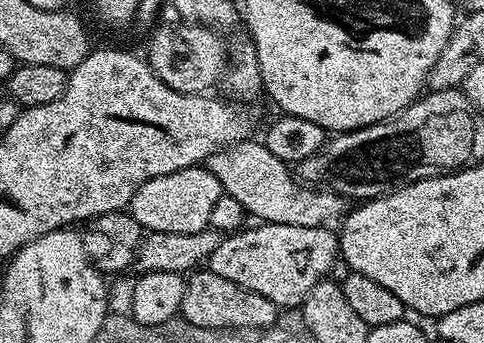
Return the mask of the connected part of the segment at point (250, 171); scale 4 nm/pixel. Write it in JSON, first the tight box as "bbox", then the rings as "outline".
{"bbox":[205,139,349,227],"outline":[[[252,139],[250,141],[238,141],[236,145],[228,145],[225,149],[219,149],[216,153],[207,156],[205,168],[221,183],[224,194],[237,203],[241,203],[244,214],[251,213],[259,223],[269,225],[288,225],[289,227],[324,227],[338,222],[348,212],[349,205],[338,193],[332,193],[326,187],[312,187],[297,179],[294,172],[289,170],[288,162],[277,159],[273,151],[262,140]]]}

